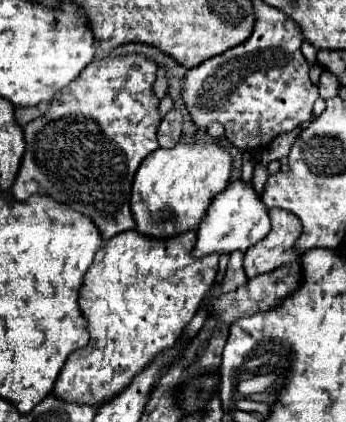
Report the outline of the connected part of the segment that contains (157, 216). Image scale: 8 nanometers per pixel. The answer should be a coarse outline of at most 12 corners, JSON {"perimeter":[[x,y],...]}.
{"perimeter":[[218,142],[158,148],[132,184],[136,230],[194,230],[226,188]]}

